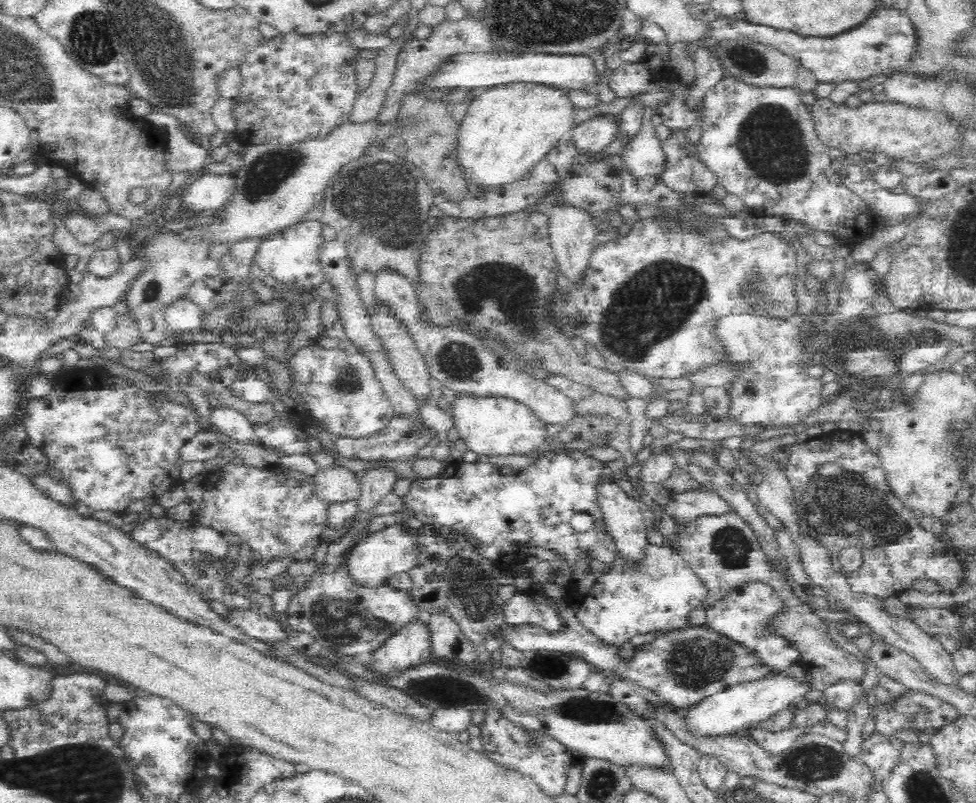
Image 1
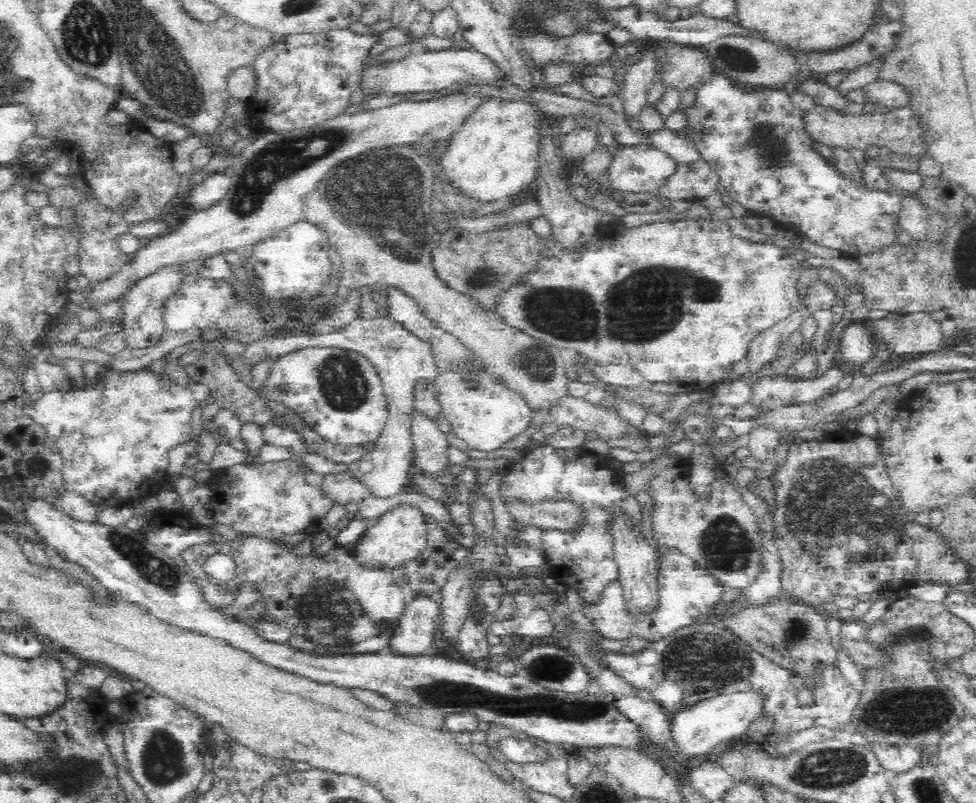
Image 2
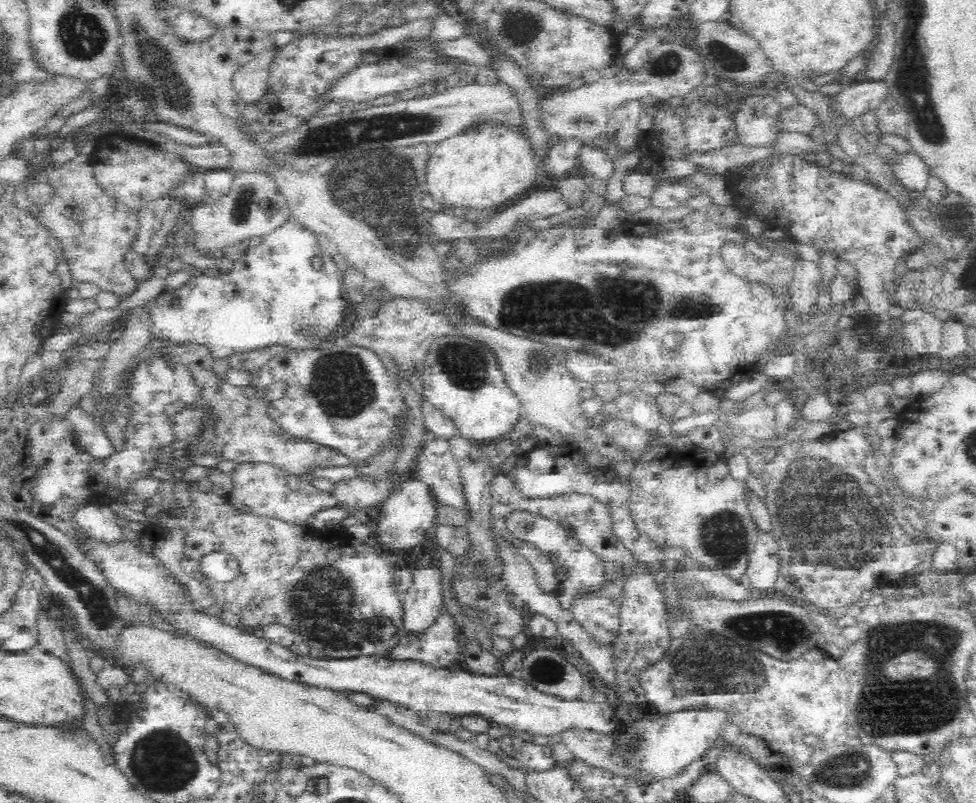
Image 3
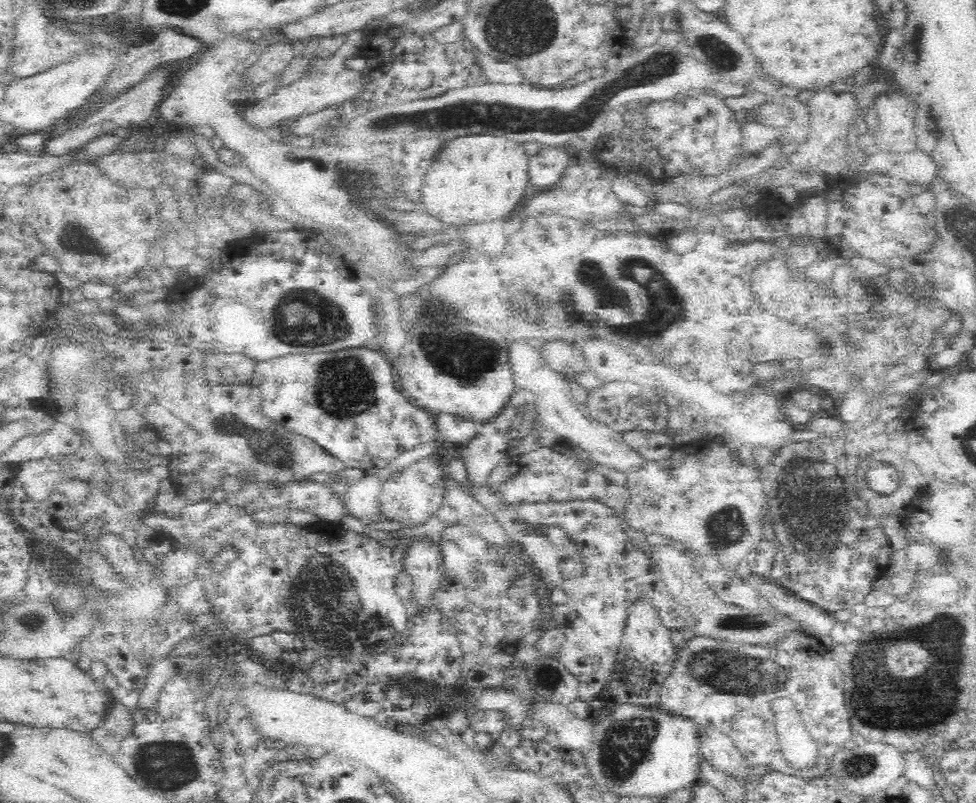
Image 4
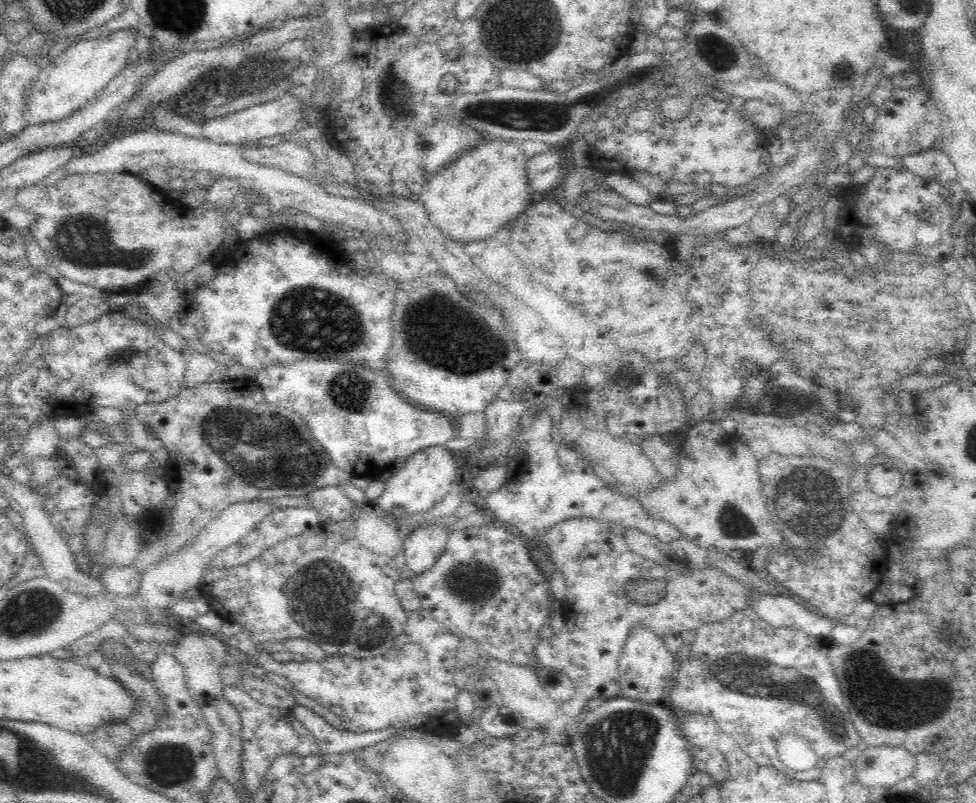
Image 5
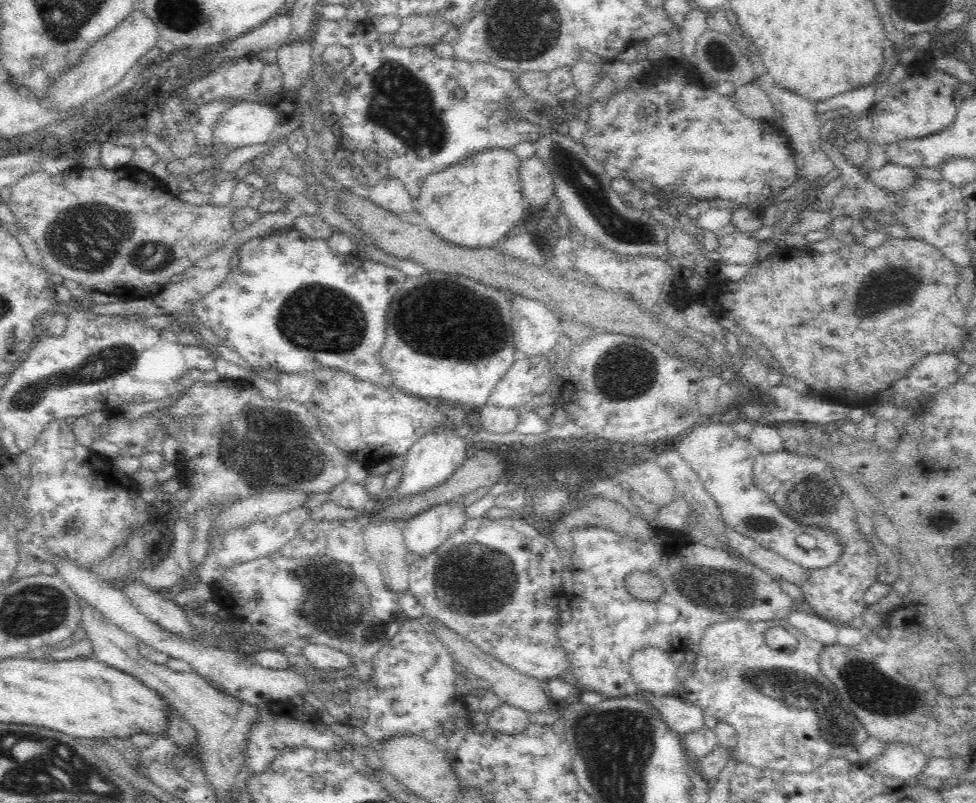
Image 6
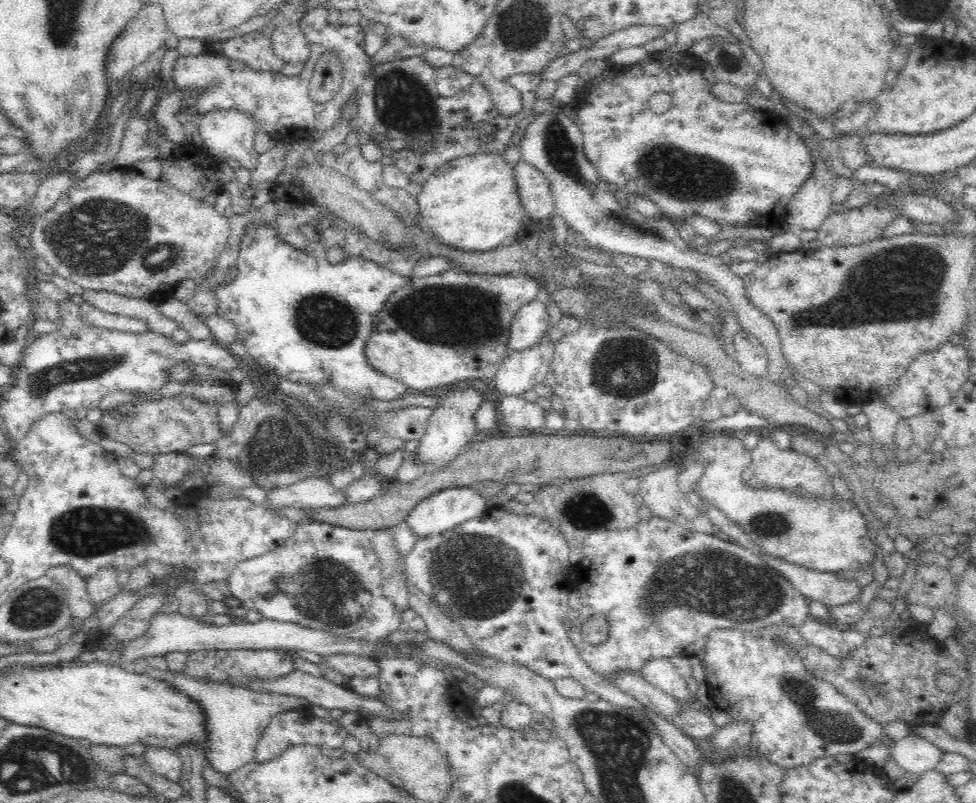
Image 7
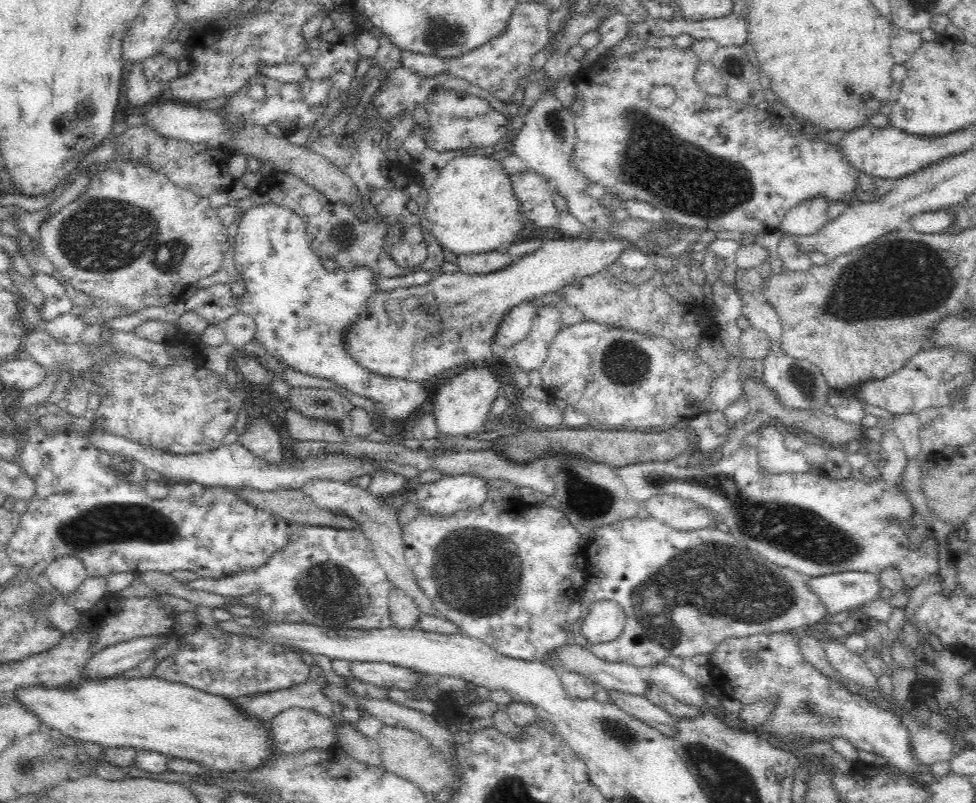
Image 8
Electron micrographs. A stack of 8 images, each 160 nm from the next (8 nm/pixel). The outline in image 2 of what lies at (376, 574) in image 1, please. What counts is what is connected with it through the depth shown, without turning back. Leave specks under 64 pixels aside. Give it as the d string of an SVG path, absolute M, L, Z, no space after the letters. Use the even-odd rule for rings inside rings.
M400 504L392 510L388 510L377 519L373 520L359 542L353 547L358 553L358 561L362 565L368 565L374 569L388 567L392 570L396 567L404 567L405 562L418 556L426 548L426 528L429 521L424 520L424 513L416 506Z

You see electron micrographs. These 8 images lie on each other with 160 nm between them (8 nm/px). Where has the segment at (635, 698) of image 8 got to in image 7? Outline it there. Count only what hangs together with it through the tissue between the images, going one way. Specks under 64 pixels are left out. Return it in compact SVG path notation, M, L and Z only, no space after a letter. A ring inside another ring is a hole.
M506 508L506 516L493 517L486 510L480 516L467 520L442 534L418 539L405 557L404 573L407 582L416 586L436 603L440 610L452 619L470 638L484 655L494 657L501 663L522 665L534 673L551 681L570 677L584 687L586 692L594 692L599 698L616 706L635 708L649 716L658 727L664 744L686 765L686 769L699 780L700 756L694 739L686 736L676 725L666 721L662 715L652 713L648 707L621 691L614 682L596 675L578 654L578 649L568 639L567 620L572 615L568 607L568 588L564 582L569 576L568 543L566 537L554 525L535 516L514 516L515 512Z

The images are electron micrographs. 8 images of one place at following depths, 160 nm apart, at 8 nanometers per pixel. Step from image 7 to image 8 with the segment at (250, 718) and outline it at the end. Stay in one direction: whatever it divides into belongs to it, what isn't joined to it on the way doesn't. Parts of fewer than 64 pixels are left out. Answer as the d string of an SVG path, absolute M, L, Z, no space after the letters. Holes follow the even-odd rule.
M321 673L316 679L307 680L305 683L290 686L290 688L280 688L272 692L260 692L252 696L240 696L238 698L228 698L236 707L240 707L248 717L254 717L262 723L262 727L269 728L271 720L283 710L289 708L302 708L312 710L325 717L335 718L331 711L328 697L320 688L327 684L326 677Z

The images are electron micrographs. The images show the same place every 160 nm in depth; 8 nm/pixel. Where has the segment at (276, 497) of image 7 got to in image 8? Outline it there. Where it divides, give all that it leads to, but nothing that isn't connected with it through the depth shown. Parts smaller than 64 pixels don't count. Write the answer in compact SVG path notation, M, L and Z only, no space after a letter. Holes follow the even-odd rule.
M318 478L316 480L308 480L300 490L310 496L320 508L353 518L359 524L359 529L365 534L365 537L372 543L377 561L385 571L390 584L403 590L406 596L416 603L420 614L434 617L441 616L439 610L435 608L433 602L427 597L427 594L419 587L414 578L414 573L406 562L403 536L401 535L402 529L398 525L397 512L392 507L386 507L379 496L367 494L365 490L357 485L344 482Z

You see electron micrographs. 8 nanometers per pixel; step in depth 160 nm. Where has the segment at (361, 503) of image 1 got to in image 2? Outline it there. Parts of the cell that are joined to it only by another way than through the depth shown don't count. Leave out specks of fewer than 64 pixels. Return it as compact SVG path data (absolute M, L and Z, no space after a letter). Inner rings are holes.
M388 316L372 320L359 319L339 331L328 334L309 336L293 333L282 337L271 337L248 345L241 356L244 364L253 367L260 362L268 362L272 358L279 358L304 348L329 347L358 352L377 369L388 404L388 421L371 449L350 463L348 468L362 484L370 488L372 497L396 496L403 486L410 482L409 476L413 471L411 427L415 412L414 392L417 382L421 379L432 382L438 372L430 341L410 333L400 321Z

